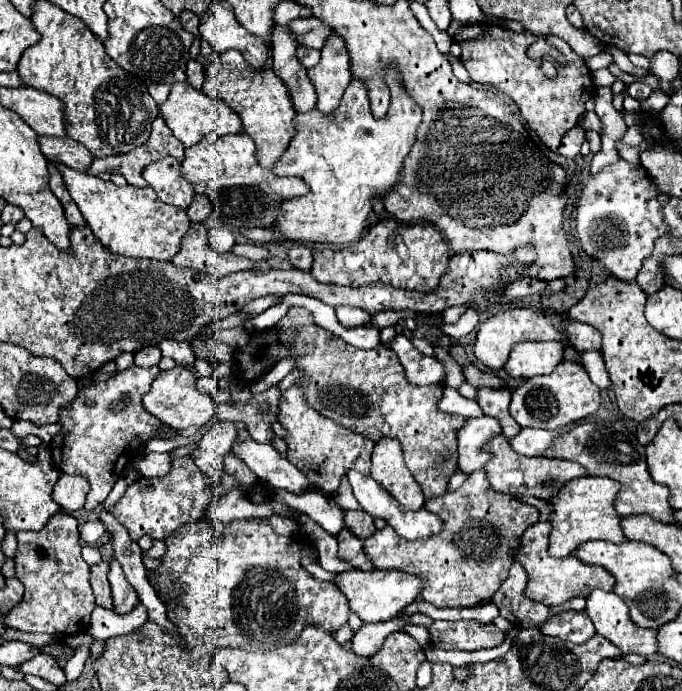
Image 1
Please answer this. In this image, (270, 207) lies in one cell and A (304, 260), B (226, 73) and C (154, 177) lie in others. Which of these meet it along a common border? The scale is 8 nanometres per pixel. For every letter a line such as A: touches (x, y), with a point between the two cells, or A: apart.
A: apart
B: touches (255, 151)
C: touches (187, 178)

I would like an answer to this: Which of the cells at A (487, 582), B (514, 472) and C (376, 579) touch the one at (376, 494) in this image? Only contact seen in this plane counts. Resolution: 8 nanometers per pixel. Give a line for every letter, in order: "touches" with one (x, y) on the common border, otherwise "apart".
A: touches (419, 538)
B: apart
C: apart

